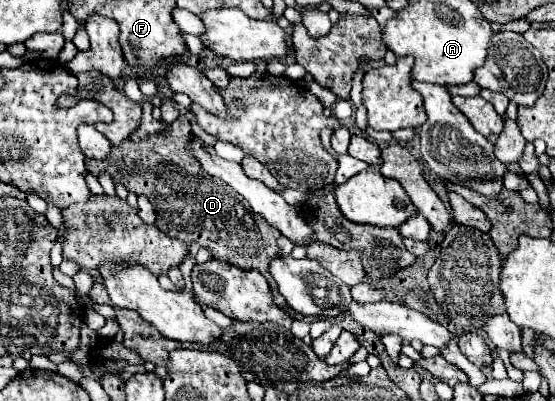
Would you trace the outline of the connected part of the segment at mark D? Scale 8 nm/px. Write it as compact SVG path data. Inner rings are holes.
M179 116L169 126L169 134L161 132L141 142L125 140L123 144L113 146L105 160L87 160L87 170L93 176L105 172L115 184L123 184L127 192L147 196L157 214L157 228L167 236L183 242L197 242L199 246L209 248L217 260L247 270L257 268L269 284L275 282L273 276L269 276L269 262L279 254L275 228L261 216L255 216L233 188L207 176L189 144L191 126L185 116Z

